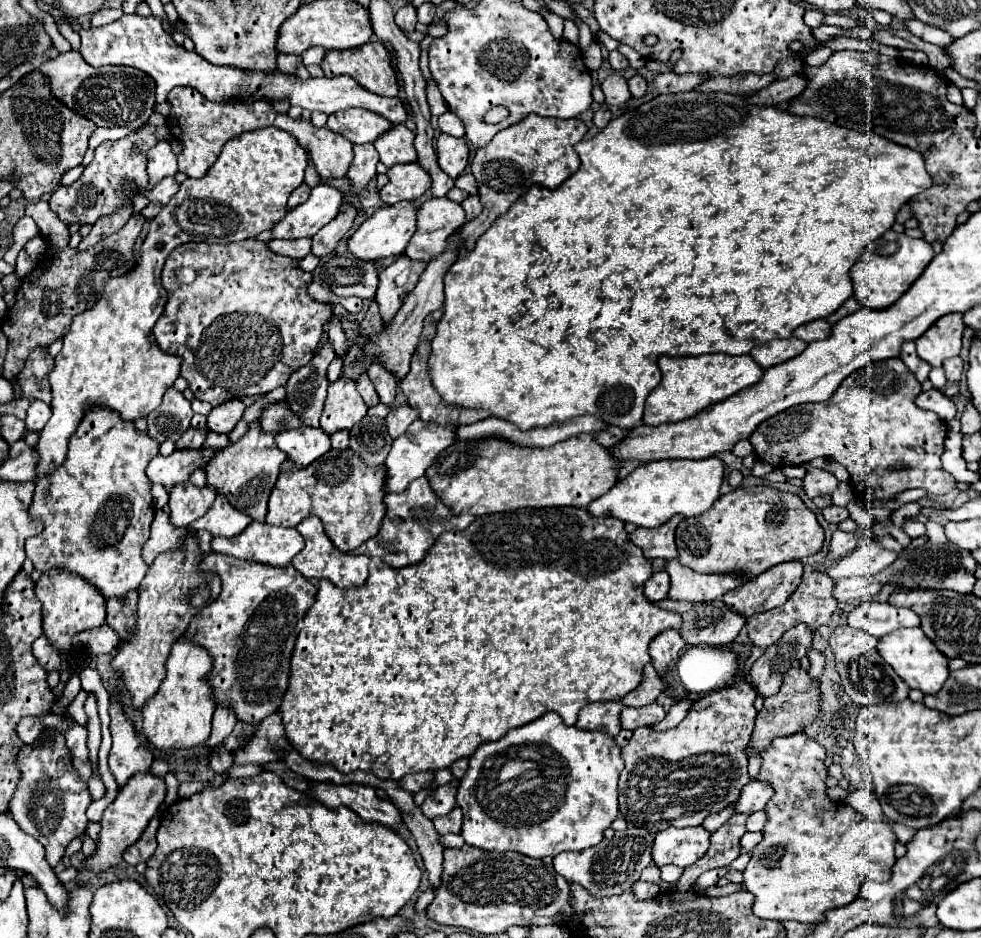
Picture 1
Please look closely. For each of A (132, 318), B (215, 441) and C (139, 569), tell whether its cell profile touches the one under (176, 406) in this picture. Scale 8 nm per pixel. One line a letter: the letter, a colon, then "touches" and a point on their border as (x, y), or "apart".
A: touches (160, 401)
B: apart
C: touches (153, 438)

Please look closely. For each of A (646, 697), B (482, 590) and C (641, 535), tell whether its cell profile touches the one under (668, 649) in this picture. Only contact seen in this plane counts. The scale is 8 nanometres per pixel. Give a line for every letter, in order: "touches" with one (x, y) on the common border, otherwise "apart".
A: touches (655, 669)
B: touches (656, 636)
C: apart

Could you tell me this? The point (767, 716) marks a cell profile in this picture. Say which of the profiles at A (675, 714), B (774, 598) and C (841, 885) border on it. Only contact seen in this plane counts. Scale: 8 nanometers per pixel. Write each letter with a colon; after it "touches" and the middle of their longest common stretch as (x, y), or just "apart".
A: apart
B: apart
C: touches (780, 736)

